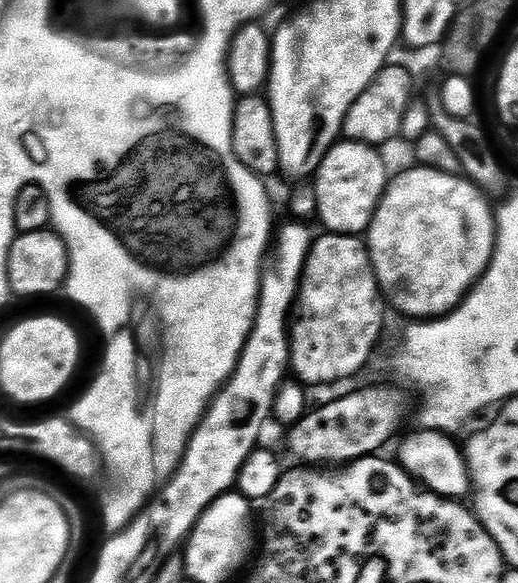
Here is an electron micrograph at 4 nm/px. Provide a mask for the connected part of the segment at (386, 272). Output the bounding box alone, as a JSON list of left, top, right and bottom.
[365,168,497,319]

